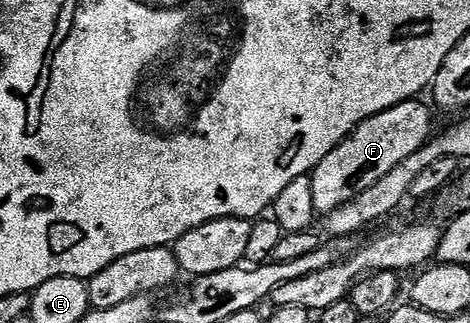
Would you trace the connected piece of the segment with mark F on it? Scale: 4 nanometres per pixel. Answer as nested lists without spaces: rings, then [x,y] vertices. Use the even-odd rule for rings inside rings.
[[[415,99],[402,101],[388,111],[380,111],[380,115],[372,115],[364,123],[360,123],[360,127],[353,129],[335,149],[328,151],[328,155],[324,155],[322,162],[315,167],[313,173],[309,174],[312,179],[312,196],[319,215],[336,211],[336,207],[344,207],[344,203],[348,203],[348,199],[356,199],[356,195],[360,195],[360,191],[368,191],[368,187],[372,187],[372,183],[384,179],[384,175],[388,175],[388,171],[392,171],[392,167],[396,167],[401,161],[408,159],[408,155],[412,155],[412,151],[420,151],[420,147],[426,145],[432,136],[430,128],[434,125],[434,117],[430,114],[431,106],[427,105],[422,102],[422,99]]]

